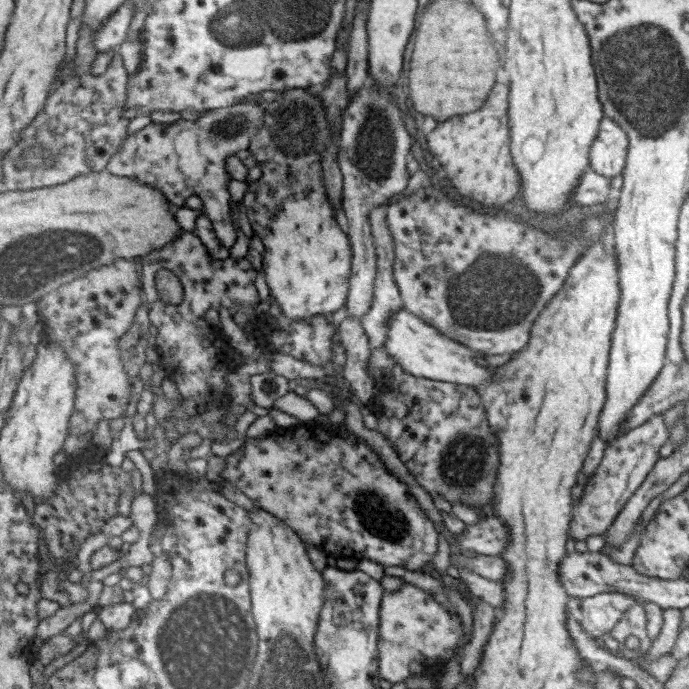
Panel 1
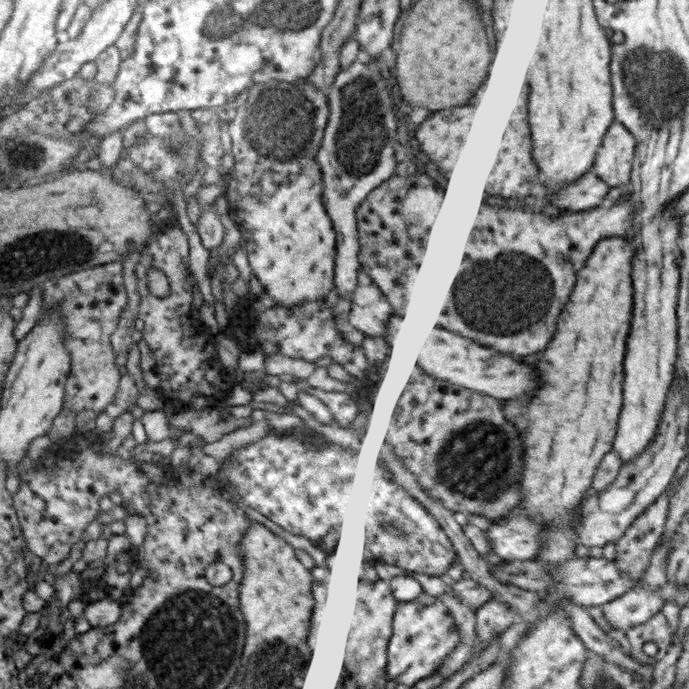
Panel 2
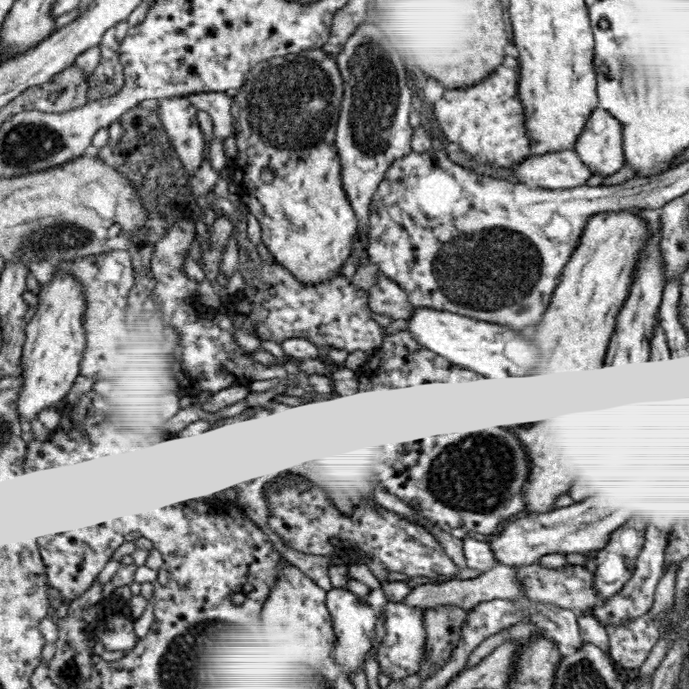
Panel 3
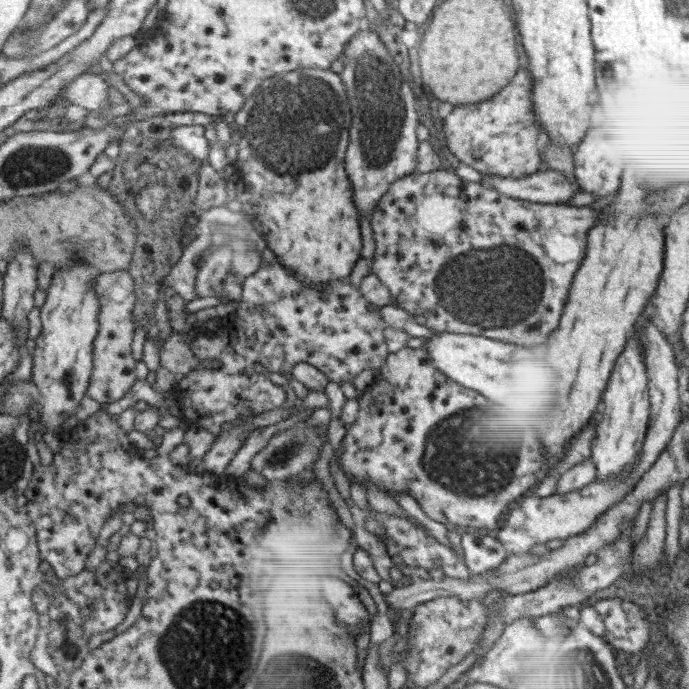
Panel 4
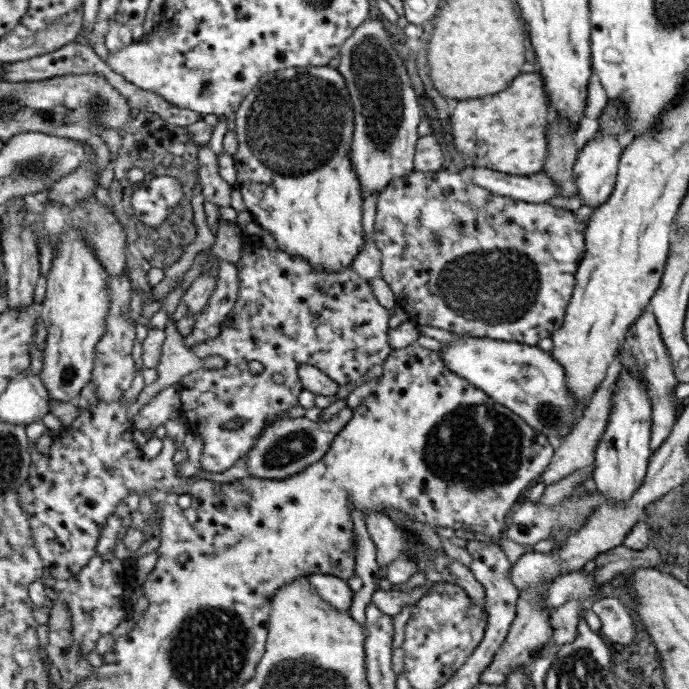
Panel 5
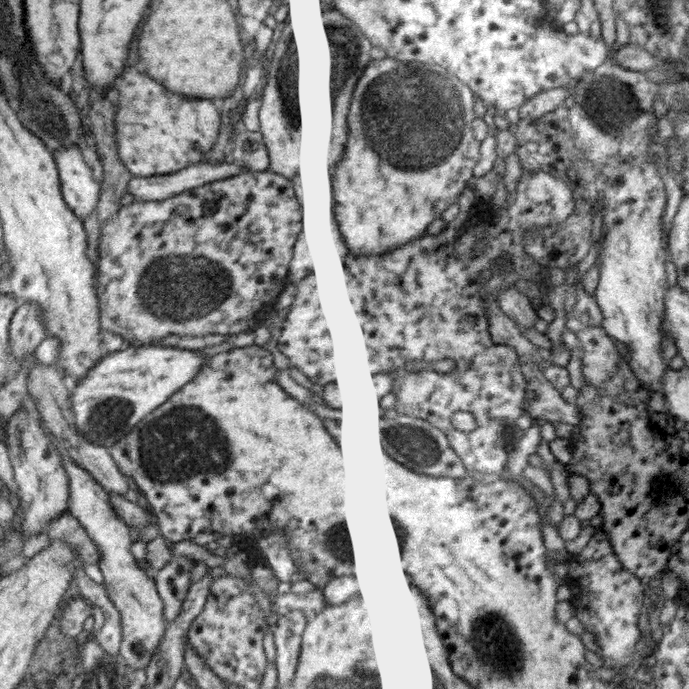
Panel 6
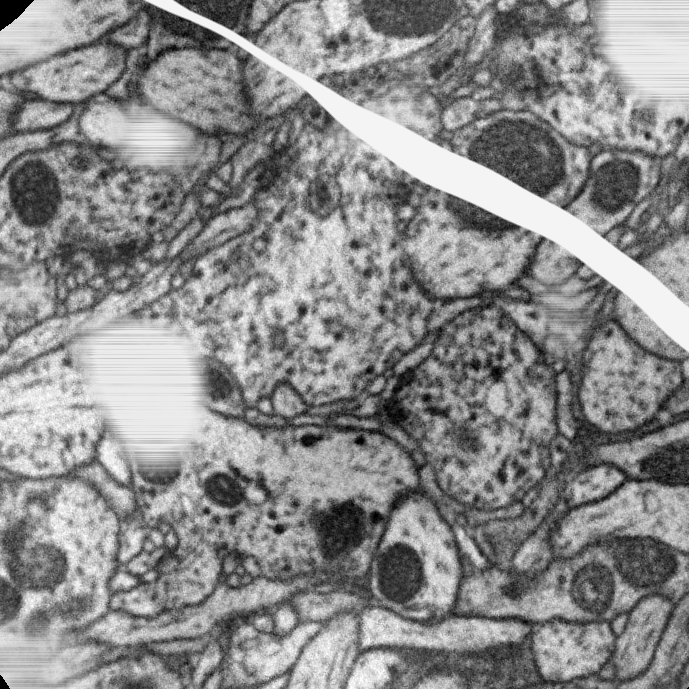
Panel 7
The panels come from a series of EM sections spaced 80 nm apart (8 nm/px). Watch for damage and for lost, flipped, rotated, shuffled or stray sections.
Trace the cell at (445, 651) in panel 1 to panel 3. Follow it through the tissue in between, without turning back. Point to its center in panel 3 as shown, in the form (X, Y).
(402, 653)

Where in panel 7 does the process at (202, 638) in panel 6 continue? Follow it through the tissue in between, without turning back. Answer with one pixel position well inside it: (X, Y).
(329, 488)

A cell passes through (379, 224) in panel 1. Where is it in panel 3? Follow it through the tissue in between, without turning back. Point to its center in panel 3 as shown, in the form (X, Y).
(387, 298)

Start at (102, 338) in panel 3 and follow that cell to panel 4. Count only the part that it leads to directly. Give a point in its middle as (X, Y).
(115, 373)

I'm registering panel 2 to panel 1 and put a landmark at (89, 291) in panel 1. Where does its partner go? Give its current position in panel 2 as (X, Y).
(79, 288)

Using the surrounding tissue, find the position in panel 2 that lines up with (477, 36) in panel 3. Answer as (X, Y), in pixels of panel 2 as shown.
(466, 55)

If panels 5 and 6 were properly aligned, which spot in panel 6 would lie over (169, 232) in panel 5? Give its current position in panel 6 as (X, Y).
(539, 230)

